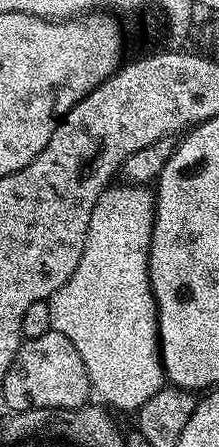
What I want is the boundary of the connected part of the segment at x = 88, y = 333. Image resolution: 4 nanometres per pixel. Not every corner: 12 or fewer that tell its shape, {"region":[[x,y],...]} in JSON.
{"region":[[154,192],[96,202],[48,303],[91,389],[133,413],[164,386],[148,274]]}

